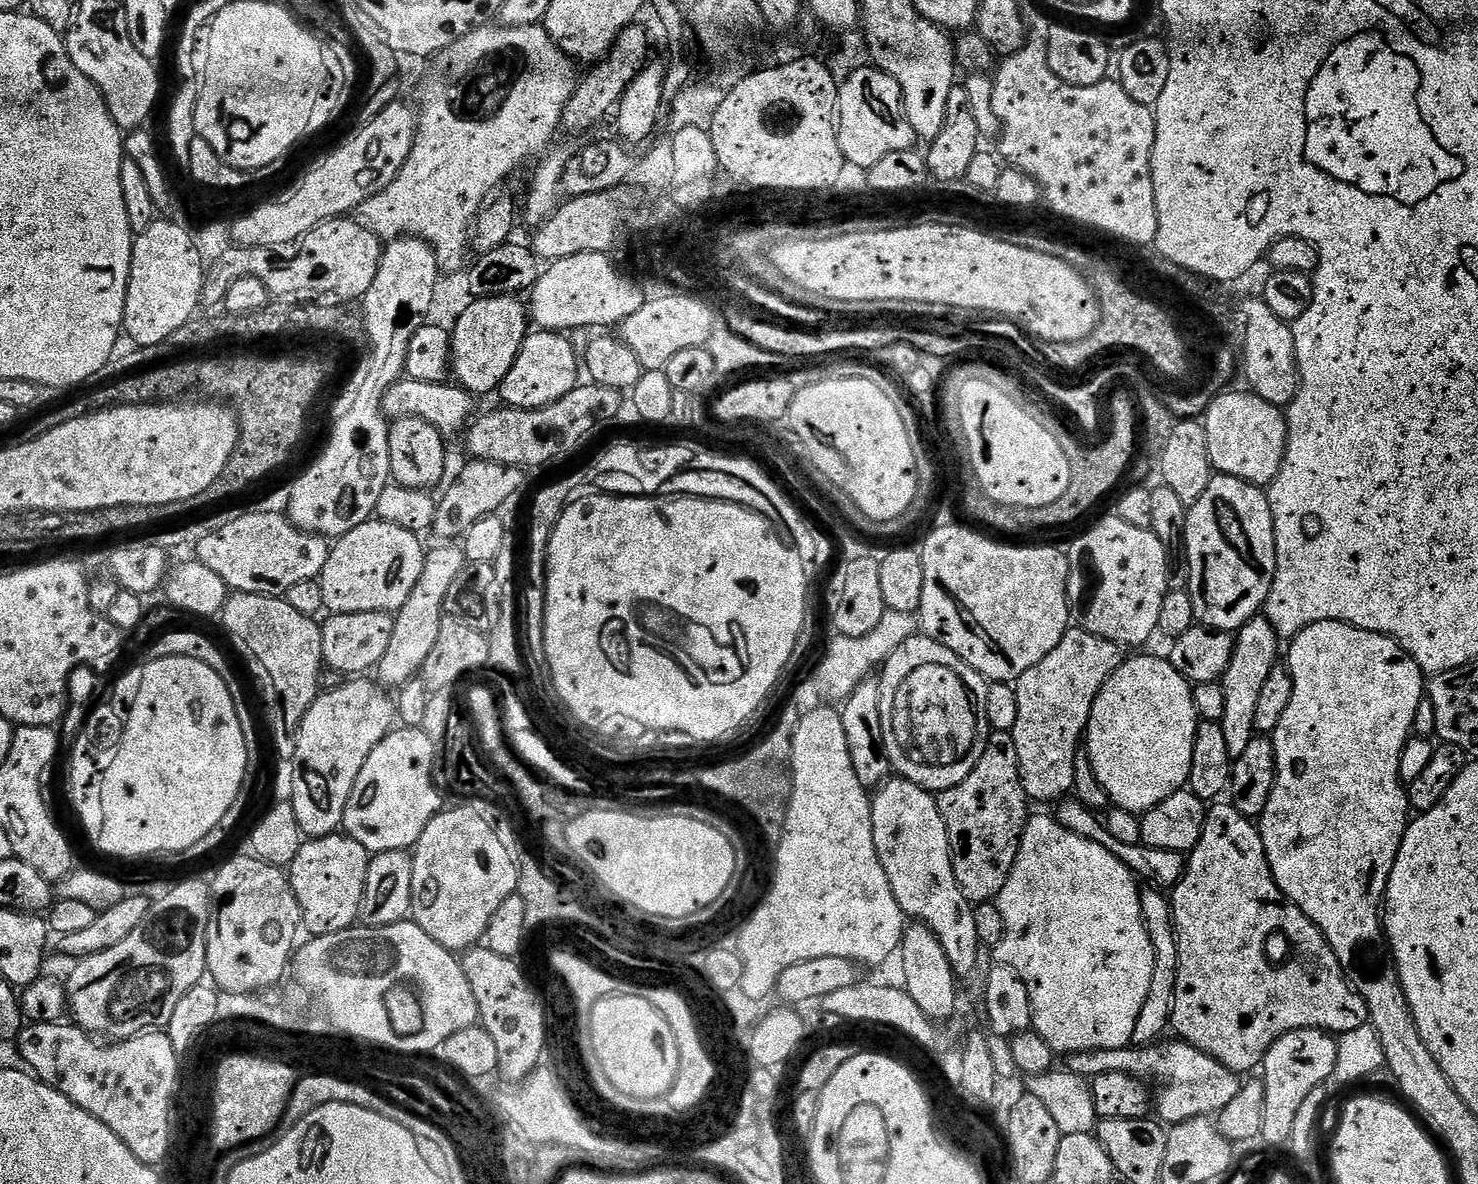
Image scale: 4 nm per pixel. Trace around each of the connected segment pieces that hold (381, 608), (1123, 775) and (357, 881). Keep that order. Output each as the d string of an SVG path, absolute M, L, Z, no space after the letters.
M375 518L339 537L332 557L318 577L325 609L332 614L399 612L422 578L426 548L420 545L420 540L417 533Z
M1144 654L1133 655L1136 656L1133 660L1132 657L1125 659L1102 686L1092 707L1086 733L1088 757L1109 801L1115 807L1137 814L1149 812L1188 784L1194 762L1194 738L1202 723L1196 715L1193 685L1175 668L1171 659L1140 655Z
M333 834L331 836L318 836L308 838L301 843L294 862L289 864L286 871L288 881L296 895L296 901L300 907L300 919L302 928L309 937L325 936L341 932L353 927L360 919L360 907L362 906L362 894L366 890L366 874L368 873L368 861L370 854L362 842L358 842L353 836L347 834Z

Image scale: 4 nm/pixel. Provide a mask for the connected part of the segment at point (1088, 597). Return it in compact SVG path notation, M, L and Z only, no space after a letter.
M1109 514L1105 520L1098 521L1089 532L1082 533L1081 536L1073 542L1072 549L1067 549L1066 552L1068 558L1068 603L1075 623L1098 638L1106 638L1110 642L1120 645L1121 649L1143 649L1140 647L1142 647L1152 635L1157 635L1164 599L1166 599L1170 591L1170 585L1168 585L1168 552L1170 552L1169 545L1163 544L1161 540L1156 537L1155 532L1146 528L1139 528L1138 526L1130 526L1130 522L1126 522L1122 517L1115 514Z

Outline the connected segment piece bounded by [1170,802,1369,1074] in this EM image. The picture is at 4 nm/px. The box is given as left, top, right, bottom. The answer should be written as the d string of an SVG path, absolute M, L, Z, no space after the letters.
M1216 802L1207 809L1204 817L1204 833L1198 842L1198 846L1192 849L1188 856L1188 869L1184 872L1182 882L1171 889L1170 903L1172 906L1172 922L1176 926L1176 941L1180 951L1180 965L1176 971L1176 993L1174 994L1174 1006L1172 1007L1171 1027L1181 1041L1192 1045L1200 1052L1205 1052L1210 1058L1222 1062L1230 1071L1237 1074L1245 1074L1251 1068L1259 1069L1264 1062L1264 1055L1282 1038L1287 1032L1297 1032L1307 1028L1317 1028L1320 1032L1329 1034L1343 1034L1350 1030L1358 1030L1358 1026L1369 1023L1368 1007L1355 988L1352 987L1344 967L1338 962L1334 950L1326 942L1326 938L1298 910L1293 900L1287 900L1282 890L1274 882L1274 874L1270 870L1270 862L1266 858L1264 843L1260 837L1260 829L1249 817L1244 816L1230 802Z

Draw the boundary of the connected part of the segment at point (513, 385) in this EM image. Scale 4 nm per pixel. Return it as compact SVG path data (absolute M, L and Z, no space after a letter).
M547 330L529 331L522 350L518 350L518 358L514 358L514 366L510 366L510 374L506 374L498 389L498 396L507 407L545 408L576 388L582 376L582 360L578 348L576 352L575 346L564 336L567 335Z

